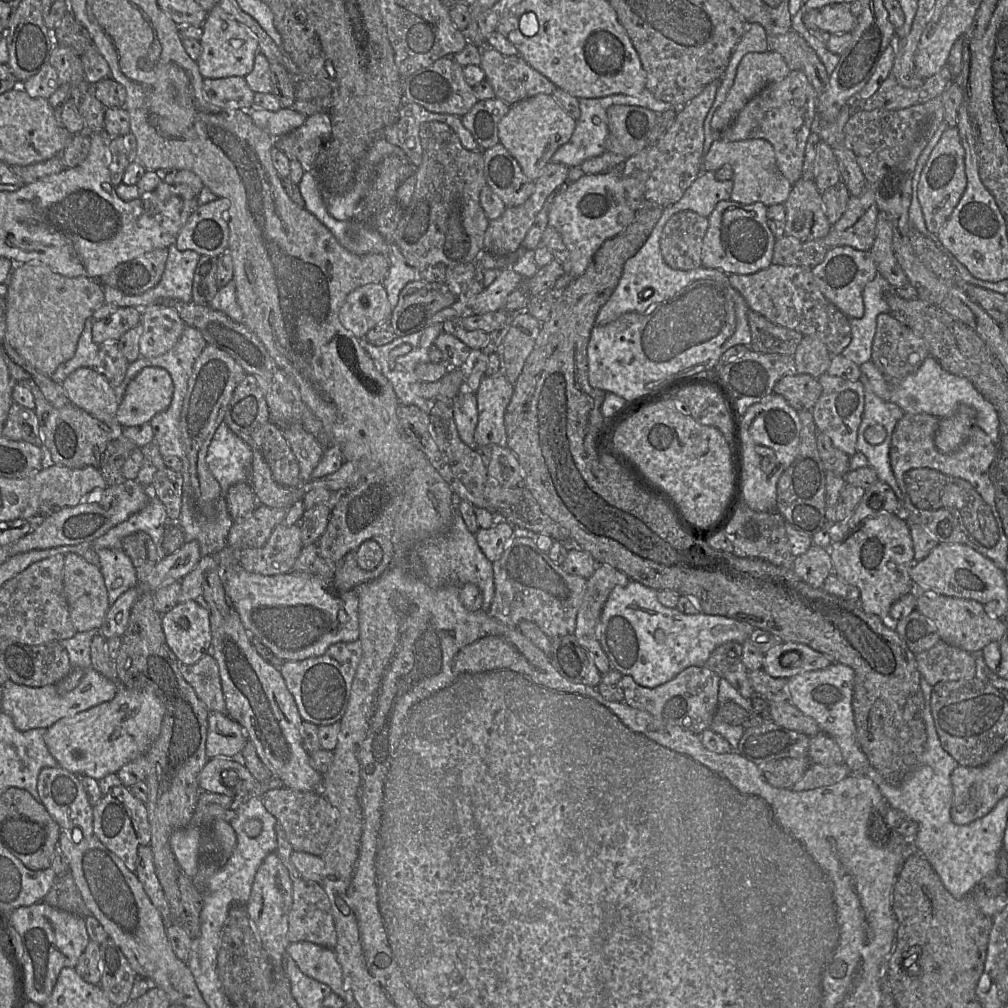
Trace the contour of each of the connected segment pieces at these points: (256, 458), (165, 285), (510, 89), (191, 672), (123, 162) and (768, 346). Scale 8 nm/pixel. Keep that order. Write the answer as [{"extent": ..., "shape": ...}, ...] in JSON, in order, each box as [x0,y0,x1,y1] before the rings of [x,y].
[{"extent":[249,450,304,508],"shape":[[[254,450],[250,467],[249,483],[259,505],[271,508],[290,507],[304,496],[301,485],[286,487],[278,484],[265,461],[261,450]]]},{"extent":[102,244,200,308],"shape":[[[175,244],[167,247],[168,256],[158,284],[140,295],[125,295],[109,286],[102,286],[104,302],[117,307],[145,308],[164,299],[192,301],[192,282],[200,255],[192,250],[180,251]]]},{"extent":[479,46,556,106],"shape":[[[488,46],[482,48],[479,66],[495,97],[510,106],[538,94],[550,95],[556,87],[520,55],[504,55]]]},{"extent":[180,654,228,714],"shape":[[[211,654],[195,664],[180,664],[180,672],[208,710],[228,714],[222,691],[219,667]]]},{"extent":[109,132,137,185],"shape":[[[129,132],[126,135],[109,138],[110,153],[109,171],[112,185],[122,183],[126,168],[137,160],[137,143],[135,136]]]},{"extent":[748,311,804,356],"shape":[[[749,311],[748,322],[751,330],[750,349],[759,353],[794,356],[804,335],[774,324],[761,314]]]}]

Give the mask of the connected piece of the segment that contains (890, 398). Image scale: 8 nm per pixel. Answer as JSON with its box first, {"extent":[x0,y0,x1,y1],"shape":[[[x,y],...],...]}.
{"extent":[860,356,999,445],"shape":[[[928,356],[917,371],[898,384],[889,384],[875,364],[869,360],[860,365],[862,375],[867,376],[872,390],[887,402],[897,404],[904,413],[930,414],[940,419],[952,416],[960,405],[975,409],[975,426],[981,428],[996,445],[999,441],[999,417],[995,407],[987,401],[966,378],[944,370],[933,356]]]}

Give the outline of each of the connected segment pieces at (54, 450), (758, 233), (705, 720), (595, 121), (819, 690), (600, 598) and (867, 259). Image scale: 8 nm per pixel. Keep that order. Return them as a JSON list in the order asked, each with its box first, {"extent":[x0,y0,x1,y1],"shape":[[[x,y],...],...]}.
[{"extent":[16,379,138,486],"shape":[[[25,379],[16,383],[28,388],[34,396],[34,412],[38,419],[42,443],[49,450],[54,465],[75,469],[93,466],[101,472],[108,486],[124,481],[122,467],[138,447],[124,436],[123,427],[115,416],[95,417],[73,404],[55,408],[45,399],[33,380]]]},{"extent":[702,199,776,275],"shape":[[[731,199],[722,200],[708,217],[708,229],[702,244],[702,266],[719,269],[727,275],[753,274],[772,264],[776,237],[767,223],[767,207],[761,202],[741,204]]]},{"extent":[621,666,720,735],"shape":[[[690,666],[673,679],[654,688],[640,686],[630,675],[622,675],[621,687],[624,691],[624,702],[629,706],[646,711],[658,720],[700,735],[712,724],[719,703],[720,679],[706,666]]]},{"extent":[550,89,673,168],"shape":[[[647,89],[635,96],[625,94],[614,94],[601,98],[580,98],[580,117],[576,120],[575,129],[571,138],[560,146],[551,157],[550,162],[563,164],[569,168],[580,167],[587,159],[600,156],[605,152],[605,140],[608,135],[607,109],[612,105],[641,106],[656,112],[663,113],[673,106],[669,103],[657,100]]]},{"extent":[787,663,873,779],"shape":[[[831,663],[823,669],[797,674],[787,680],[788,690],[790,691],[790,702],[802,713],[815,720],[820,727],[820,732],[829,735],[836,741],[842,752],[843,763],[845,763],[851,775],[867,775],[873,779],[869,774],[871,768],[869,760],[857,741],[857,729],[852,709],[854,676],[853,669],[841,663]]]},{"extent":[574,564,630,674],"shape":[[[598,564],[587,580],[586,593],[577,614],[574,635],[578,643],[591,654],[601,674],[607,673],[611,667],[596,636],[596,627],[613,588],[617,585],[626,586],[630,581],[623,572],[603,564]]]},{"extent":[812,246,877,318],"shape":[[[850,246],[830,248],[823,261],[812,269],[814,279],[823,295],[848,318],[861,318],[864,315],[863,289],[877,273],[871,252],[860,251]]]}]

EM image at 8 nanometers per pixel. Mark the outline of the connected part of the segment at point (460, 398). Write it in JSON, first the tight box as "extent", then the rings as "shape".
{"extent":[454,391,478,447],"shape":[[[461,391],[454,399],[454,420],[461,440],[476,447],[474,433],[478,423],[478,407],[475,393]]]}

